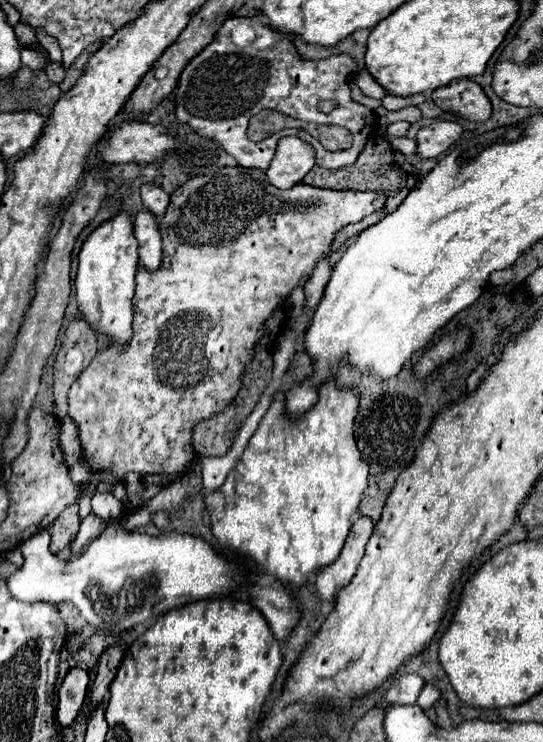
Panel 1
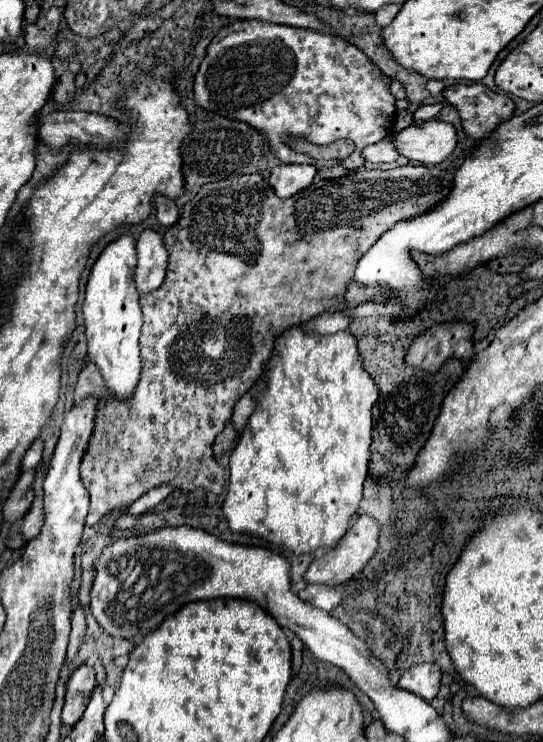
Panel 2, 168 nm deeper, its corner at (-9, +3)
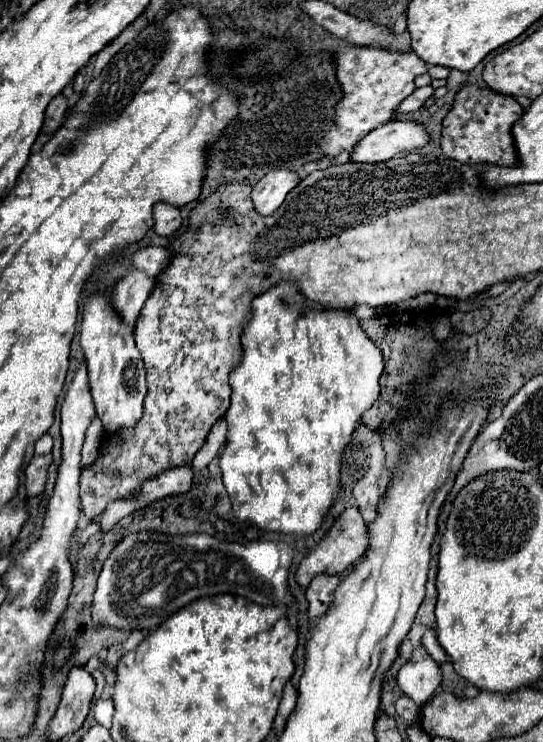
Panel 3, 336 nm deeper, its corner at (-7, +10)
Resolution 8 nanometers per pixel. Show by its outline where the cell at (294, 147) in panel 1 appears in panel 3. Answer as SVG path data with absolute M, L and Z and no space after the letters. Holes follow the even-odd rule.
M290 168L270 170L252 190L256 210L260 214L272 214L298 182L300 182L300 176L296 174L296 170L290 170Z

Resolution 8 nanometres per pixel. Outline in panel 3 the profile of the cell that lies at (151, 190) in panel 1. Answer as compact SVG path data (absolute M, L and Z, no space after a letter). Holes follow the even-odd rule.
M158 202L158 206L154 206L154 230L160 236L174 236L178 232L182 224L180 218L180 210L172 204L166 202Z

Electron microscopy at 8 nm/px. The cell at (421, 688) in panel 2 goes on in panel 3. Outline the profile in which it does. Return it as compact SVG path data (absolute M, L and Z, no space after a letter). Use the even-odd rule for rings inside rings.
M422 650L398 672L398 686L406 696L410 696L418 704L426 704L432 698L434 690L440 686L440 682L440 666Z

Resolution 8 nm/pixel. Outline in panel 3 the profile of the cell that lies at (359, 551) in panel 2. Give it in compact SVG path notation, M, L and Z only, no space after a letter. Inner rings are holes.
M346 508L342 512L342 516L334 522L334 526L330 528L330 532L326 534L326 538L300 562L298 570L296 570L296 582L306 588L310 584L310 580L318 574L342 574L344 570L348 570L352 564L356 564L358 560L362 560L366 548L368 548L368 524L364 522L362 514L358 512L358 508Z

